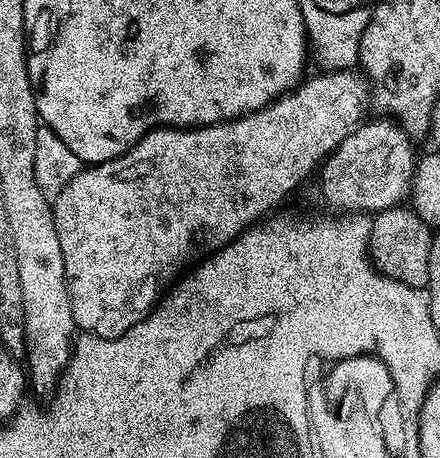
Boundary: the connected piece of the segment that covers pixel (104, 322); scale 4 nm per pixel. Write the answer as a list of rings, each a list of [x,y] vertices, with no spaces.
[[[339,70],[337,72],[319,71],[318,76],[303,79],[293,92],[279,96],[273,104],[261,108],[239,120],[226,120],[222,124],[209,124],[203,128],[156,128],[146,136],[141,136],[123,156],[116,157],[103,164],[91,164],[83,167],[81,172],[68,182],[62,190],[53,197],[52,205],[55,216],[56,233],[60,238],[61,253],[64,258],[64,274],[67,278],[68,297],[71,298],[72,317],[79,333],[100,338],[120,338],[132,326],[150,315],[152,309],[159,303],[163,295],[162,287],[166,279],[174,272],[177,264],[182,264],[190,256],[197,240],[203,240],[210,250],[225,246],[230,241],[241,236],[247,228],[269,217],[275,211],[281,200],[286,200],[310,175],[315,175],[316,169],[334,152],[348,134],[352,134],[359,124],[367,119],[366,107],[371,107],[370,85],[363,73],[358,70]]]

